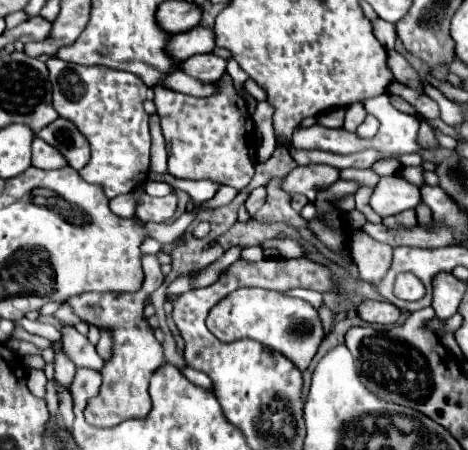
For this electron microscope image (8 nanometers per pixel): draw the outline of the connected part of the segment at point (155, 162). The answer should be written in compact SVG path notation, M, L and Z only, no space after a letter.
M154 114L150 116L150 130L152 130L152 152L150 152L150 172L164 174L166 172L166 148L164 136L160 132L160 118Z

